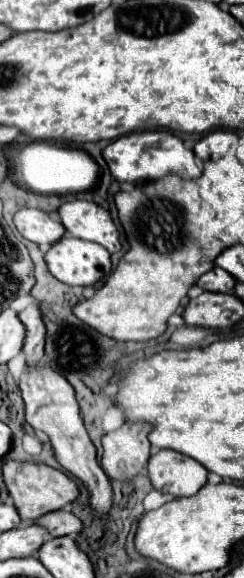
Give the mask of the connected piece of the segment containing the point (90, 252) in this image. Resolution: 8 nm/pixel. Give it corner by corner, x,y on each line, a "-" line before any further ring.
62,236
44,258
50,274
70,286
92,286
112,270
106,248
72,236

